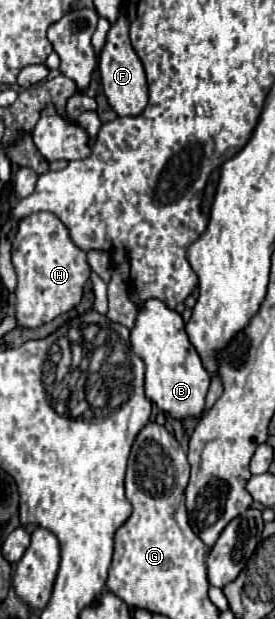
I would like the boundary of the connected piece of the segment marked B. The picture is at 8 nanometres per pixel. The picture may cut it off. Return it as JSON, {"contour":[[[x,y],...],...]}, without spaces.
{"contour":[[[150,298],[138,308],[136,324],[130,330],[130,342],[134,354],[140,356],[146,366],[146,396],[160,410],[178,420],[188,416],[202,416],[204,398],[210,386],[210,374],[204,370],[200,356],[188,340],[182,316],[176,310],[168,308],[162,300]]]}

